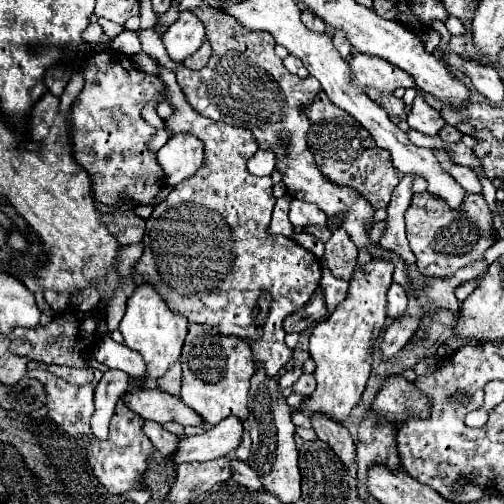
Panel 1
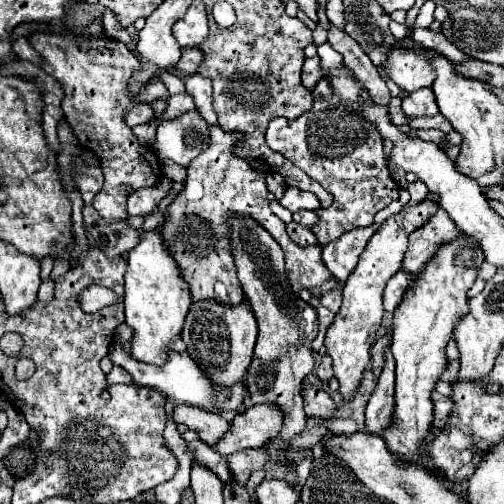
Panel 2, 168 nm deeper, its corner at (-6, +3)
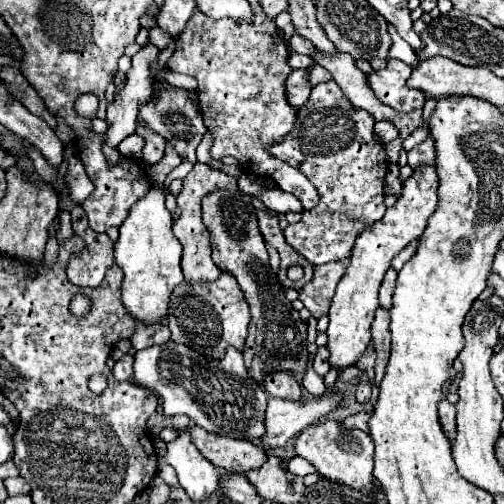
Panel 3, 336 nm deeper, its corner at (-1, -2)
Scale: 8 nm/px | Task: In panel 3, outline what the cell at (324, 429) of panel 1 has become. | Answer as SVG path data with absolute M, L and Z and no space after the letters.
M277 371L265 377L265 389L271 397L281 397L289 401L301 401L303 387L295 381L295 377L287 371Z

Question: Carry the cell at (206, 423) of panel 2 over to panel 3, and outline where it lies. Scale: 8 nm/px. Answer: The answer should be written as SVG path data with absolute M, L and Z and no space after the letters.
M189 427L189 435L193 439L193 445L201 451L203 457L207 457L213 465L223 467L231 473L245 473L249 469L261 467L265 463L265 451L249 441L243 439L231 439L225 435L209 433L203 427Z

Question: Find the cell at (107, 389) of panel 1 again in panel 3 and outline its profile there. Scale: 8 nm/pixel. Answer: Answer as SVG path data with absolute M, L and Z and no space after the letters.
M127 353L121 361L115 363L111 375L117 379L117 381L131 381L133 379L133 357Z

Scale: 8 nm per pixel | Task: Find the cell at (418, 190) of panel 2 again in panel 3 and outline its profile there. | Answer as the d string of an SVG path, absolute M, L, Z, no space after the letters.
M429 135L421 145L413 147L409 151L409 165L411 169L417 169L421 165L433 165L435 163L435 157L437 157L437 151L435 151L435 141L433 137Z

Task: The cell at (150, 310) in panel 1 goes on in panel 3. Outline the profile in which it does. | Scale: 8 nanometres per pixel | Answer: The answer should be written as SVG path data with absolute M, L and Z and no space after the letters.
M151 187L151 191L137 201L129 217L119 227L119 239L115 243L115 263L123 269L123 283L121 283L121 295L123 295L123 307L133 319L155 325L161 323L169 309L169 299L173 289L183 281L181 273L181 243L171 231L173 217L165 207L165 191Z

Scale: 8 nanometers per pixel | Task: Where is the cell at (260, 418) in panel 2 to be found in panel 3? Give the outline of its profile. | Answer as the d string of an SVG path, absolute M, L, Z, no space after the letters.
M329 393L315 401L285 401L285 399L269 399L265 411L265 435L261 437L263 449L283 447L289 439L297 437L305 427L313 425L319 417L327 415L333 407L337 407L341 395Z

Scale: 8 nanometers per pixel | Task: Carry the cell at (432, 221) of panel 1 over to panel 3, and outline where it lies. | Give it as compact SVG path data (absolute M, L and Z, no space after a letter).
M419 239L413 241L413 243L409 243L409 245L407 245L407 247L393 259L393 265L391 265L391 267L393 267L395 271L401 271L401 267L403 267L403 265L417 253L417 247L419 247Z

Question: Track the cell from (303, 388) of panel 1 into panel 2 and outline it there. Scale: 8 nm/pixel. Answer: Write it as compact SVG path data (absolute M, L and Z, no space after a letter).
M328 354L322 356L316 372L318 372L318 378L320 378L320 380L330 380L330 378L334 376L334 372L332 372L332 360L330 360Z

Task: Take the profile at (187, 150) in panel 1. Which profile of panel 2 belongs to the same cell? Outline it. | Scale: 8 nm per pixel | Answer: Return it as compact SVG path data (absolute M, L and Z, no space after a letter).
M190 110L158 124L154 150L158 158L174 160L186 168L202 150L206 150L210 140L208 134L206 120L196 110Z

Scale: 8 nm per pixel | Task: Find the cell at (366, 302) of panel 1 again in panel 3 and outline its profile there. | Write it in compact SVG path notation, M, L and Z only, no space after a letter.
M425 165L417 169L405 183L403 193L399 195L397 203L387 209L381 221L367 227L355 241L355 247L351 251L351 259L347 265L345 275L339 279L337 293L333 297L331 309L329 309L329 329L327 329L327 349L331 353L329 365L335 371L343 371L345 367L359 363L359 359L365 355L365 349L371 341L371 323L375 317L375 311L379 307L379 285L391 267L391 259L407 247L413 239L419 239L423 235L429 217L437 209L437 185L439 177L435 173L435 165Z

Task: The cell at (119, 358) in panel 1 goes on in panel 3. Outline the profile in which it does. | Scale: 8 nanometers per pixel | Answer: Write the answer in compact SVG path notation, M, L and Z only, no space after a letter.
M169 341L167 345L153 345L139 351L135 383L151 389L163 401L165 415L183 413L199 427L245 441L257 441L263 433L263 417L267 407L267 393L249 375L245 375L243 355L233 347L227 349L221 361L197 355L185 345Z

